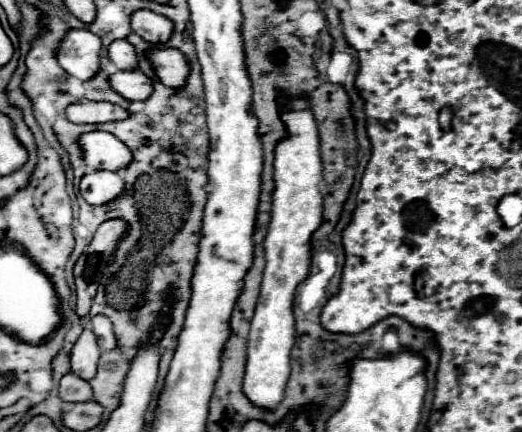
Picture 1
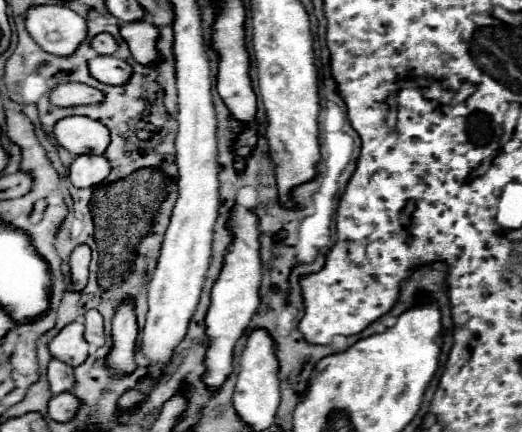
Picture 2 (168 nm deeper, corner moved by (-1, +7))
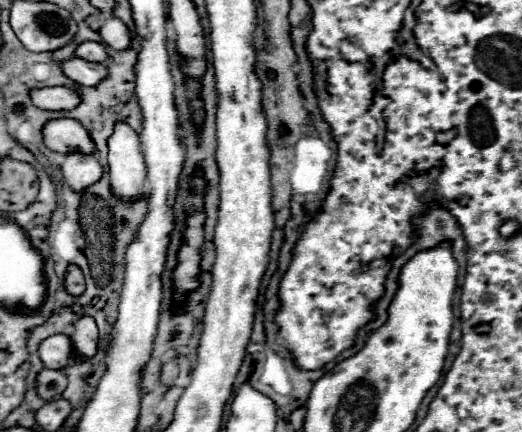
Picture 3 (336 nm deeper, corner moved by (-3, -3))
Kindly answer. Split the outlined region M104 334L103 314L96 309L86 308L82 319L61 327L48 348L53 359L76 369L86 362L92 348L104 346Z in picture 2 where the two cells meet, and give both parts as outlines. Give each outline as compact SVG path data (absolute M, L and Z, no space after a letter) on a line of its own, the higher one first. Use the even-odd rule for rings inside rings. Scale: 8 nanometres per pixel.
M86 308L82 320L85 323L84 338L91 344L92 348L104 346L104 318L96 309Z
M82 319L61 327L59 334L48 344L53 359L61 360L73 369L84 364L92 350L91 344L84 338L84 331Z

